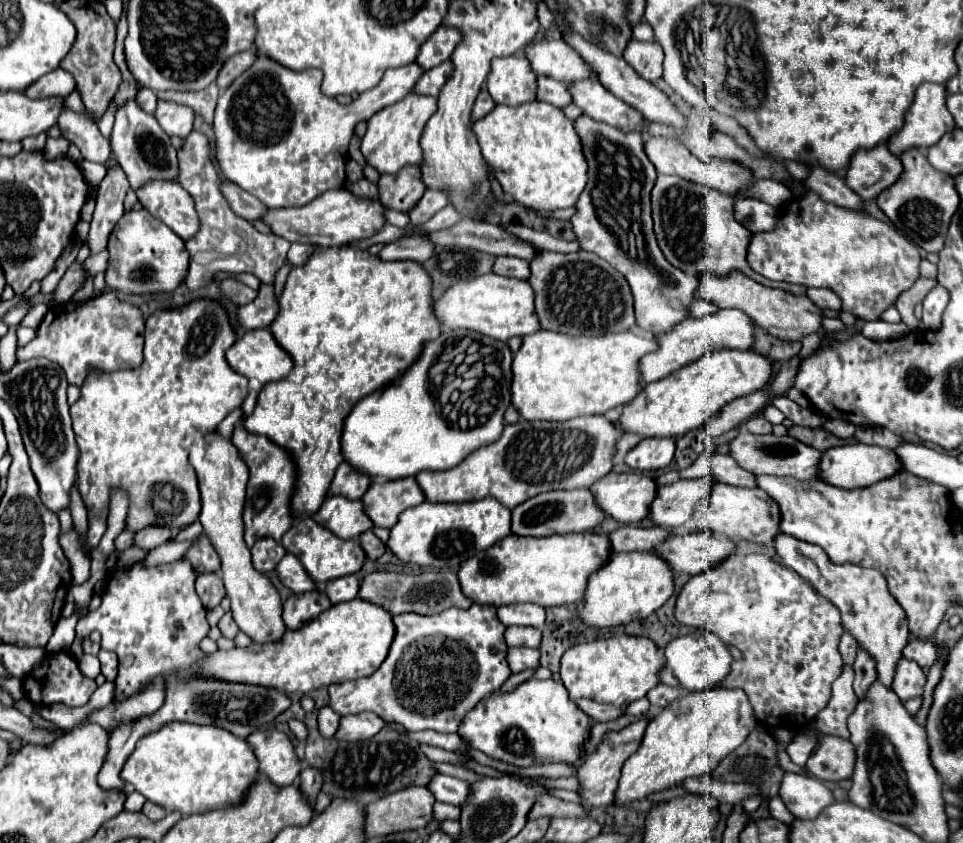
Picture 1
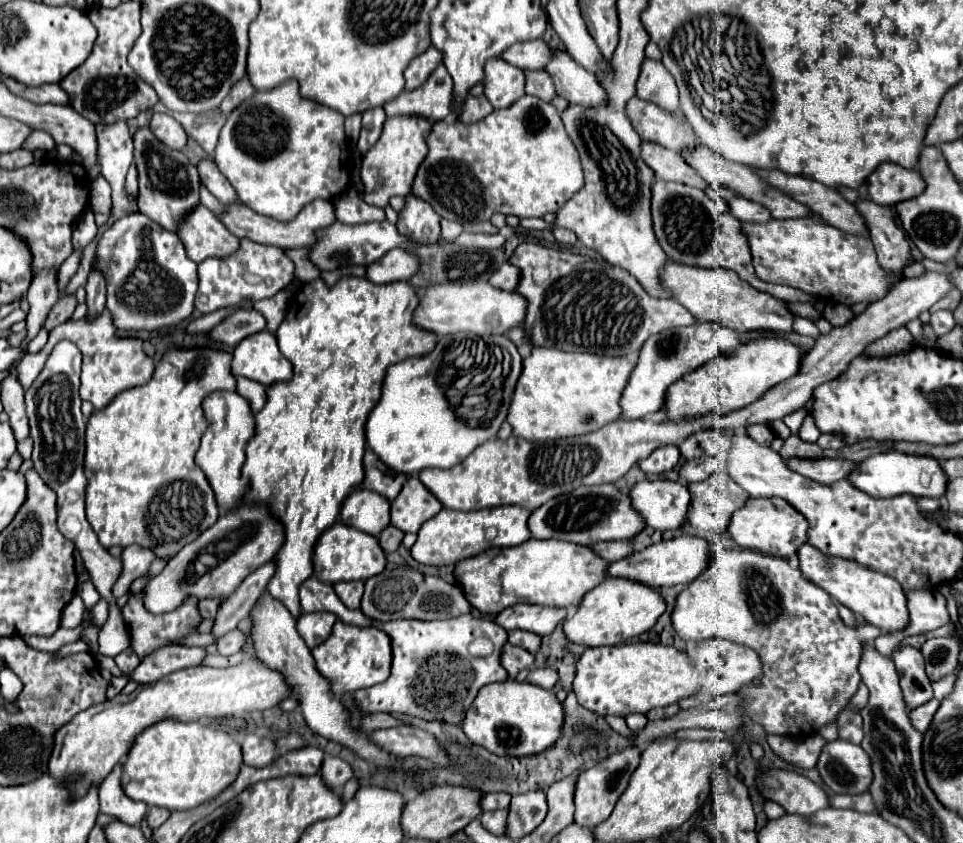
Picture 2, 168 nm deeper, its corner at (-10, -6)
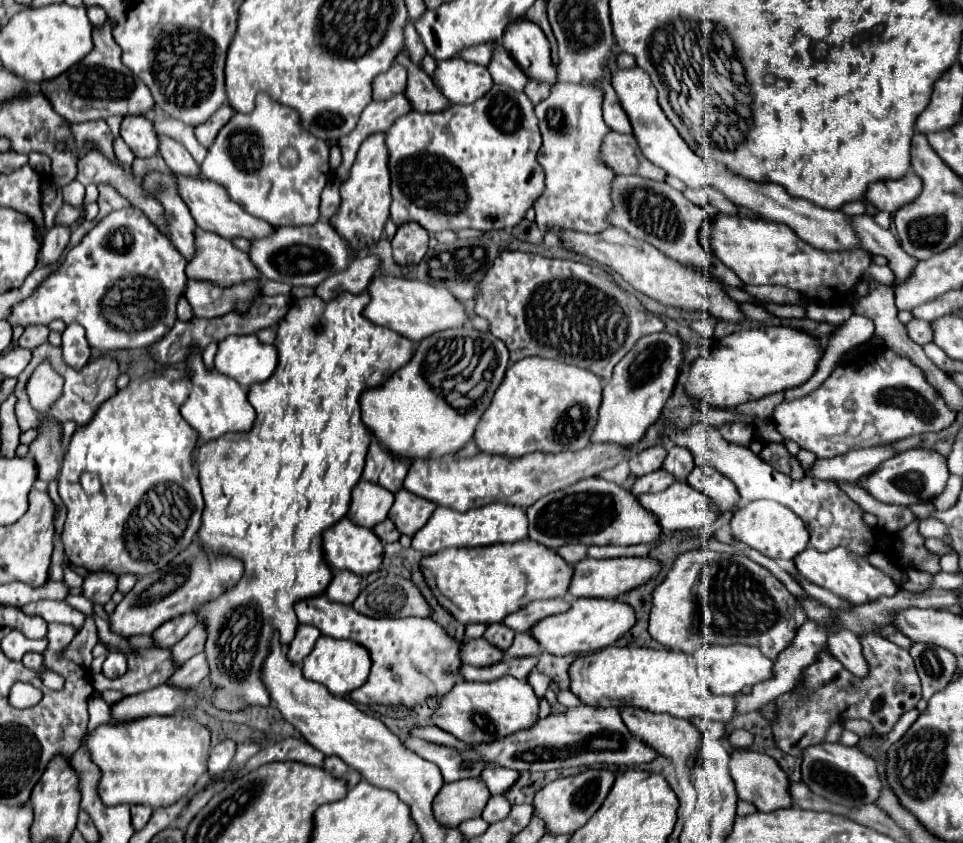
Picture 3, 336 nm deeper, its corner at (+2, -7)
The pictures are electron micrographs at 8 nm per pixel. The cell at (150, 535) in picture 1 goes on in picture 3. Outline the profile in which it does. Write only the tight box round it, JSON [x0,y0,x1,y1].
[84,570,118,604]

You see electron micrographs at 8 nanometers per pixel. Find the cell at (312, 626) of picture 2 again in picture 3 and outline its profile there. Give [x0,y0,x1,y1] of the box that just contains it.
[288,624,320,664]

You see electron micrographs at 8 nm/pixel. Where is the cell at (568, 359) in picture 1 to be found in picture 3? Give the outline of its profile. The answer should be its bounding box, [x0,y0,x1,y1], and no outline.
[474,356,602,458]

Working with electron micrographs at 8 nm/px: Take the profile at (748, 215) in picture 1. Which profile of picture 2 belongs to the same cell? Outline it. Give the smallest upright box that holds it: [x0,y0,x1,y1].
[728,199,770,223]

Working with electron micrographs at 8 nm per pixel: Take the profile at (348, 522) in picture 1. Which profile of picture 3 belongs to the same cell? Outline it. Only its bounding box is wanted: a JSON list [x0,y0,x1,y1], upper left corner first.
[346,480,392,528]

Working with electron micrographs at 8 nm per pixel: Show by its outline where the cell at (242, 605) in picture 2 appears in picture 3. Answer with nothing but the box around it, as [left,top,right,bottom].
[172,620,208,664]

